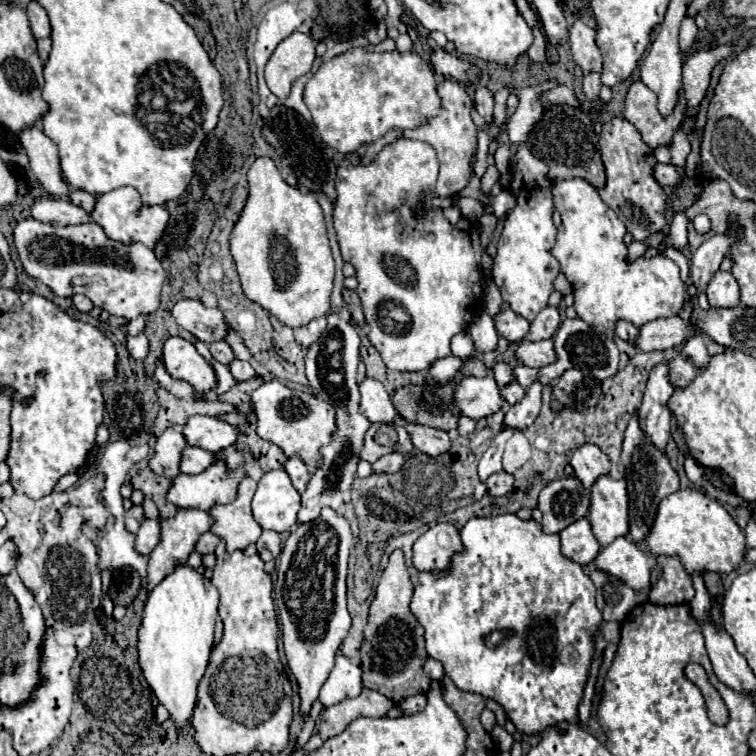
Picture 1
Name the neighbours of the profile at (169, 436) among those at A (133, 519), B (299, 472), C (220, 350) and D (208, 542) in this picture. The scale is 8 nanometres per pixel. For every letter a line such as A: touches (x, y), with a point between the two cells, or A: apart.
A: apart
B: apart
C: apart
D: apart

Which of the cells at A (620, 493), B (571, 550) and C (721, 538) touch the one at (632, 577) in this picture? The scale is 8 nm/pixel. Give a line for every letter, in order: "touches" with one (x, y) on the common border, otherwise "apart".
A: touches (613, 540)
B: touches (594, 558)
C: touches (643, 551)

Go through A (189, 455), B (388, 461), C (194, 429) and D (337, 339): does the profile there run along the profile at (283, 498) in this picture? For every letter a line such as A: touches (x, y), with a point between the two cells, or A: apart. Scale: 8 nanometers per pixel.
A: apart
B: apart
C: apart
D: touches (299, 509)

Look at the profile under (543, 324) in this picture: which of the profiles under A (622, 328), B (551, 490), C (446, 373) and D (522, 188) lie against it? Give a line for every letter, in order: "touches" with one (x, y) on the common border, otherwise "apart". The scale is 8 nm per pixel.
A: apart
B: apart
C: apart
D: touches (538, 312)

